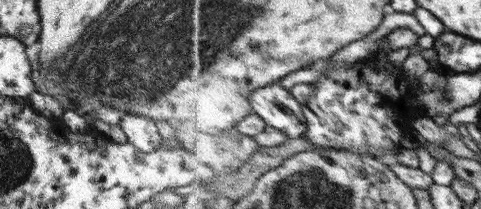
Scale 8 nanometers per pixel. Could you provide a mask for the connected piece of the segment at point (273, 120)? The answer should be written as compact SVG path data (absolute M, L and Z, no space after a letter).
M279 83L255 90L251 96L251 106L267 126L284 131L288 138L300 138L307 130L302 105Z

